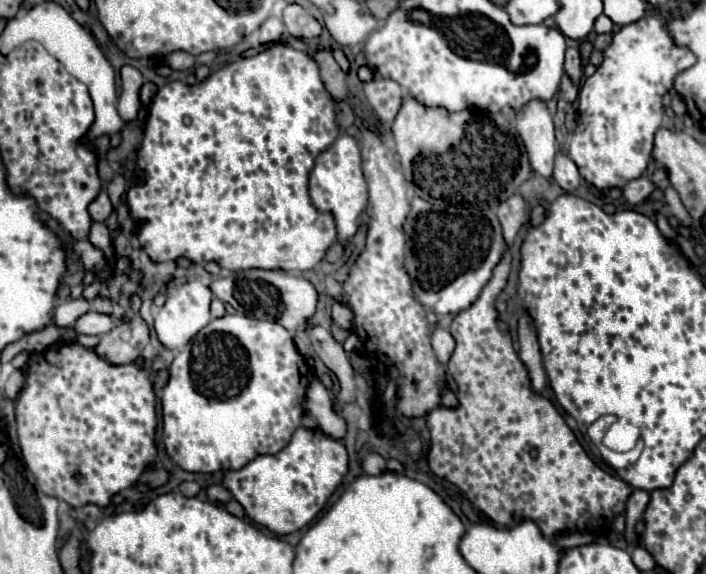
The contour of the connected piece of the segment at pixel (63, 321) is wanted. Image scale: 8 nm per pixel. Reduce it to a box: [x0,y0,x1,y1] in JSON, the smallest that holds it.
[53,298,91,328]

